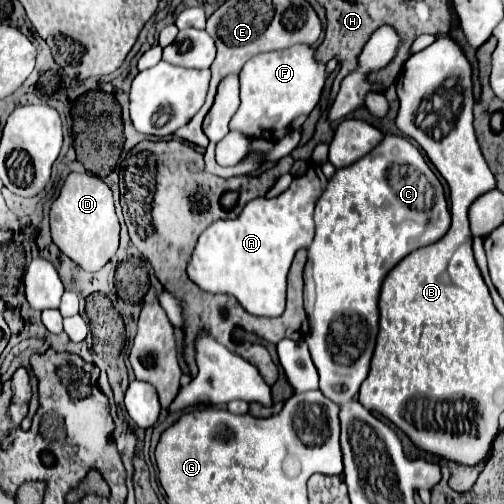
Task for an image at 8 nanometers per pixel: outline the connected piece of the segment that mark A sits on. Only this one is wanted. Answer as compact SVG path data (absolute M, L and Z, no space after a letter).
M310 164L304 176L296 176L286 192L276 198L258 198L246 204L244 212L236 220L218 220L208 226L192 254L188 264L188 276L206 292L222 292L238 298L238 302L256 316L280 316L286 304L286 274L296 250L308 248L314 238L314 206L324 192L326 178L318 164Z

